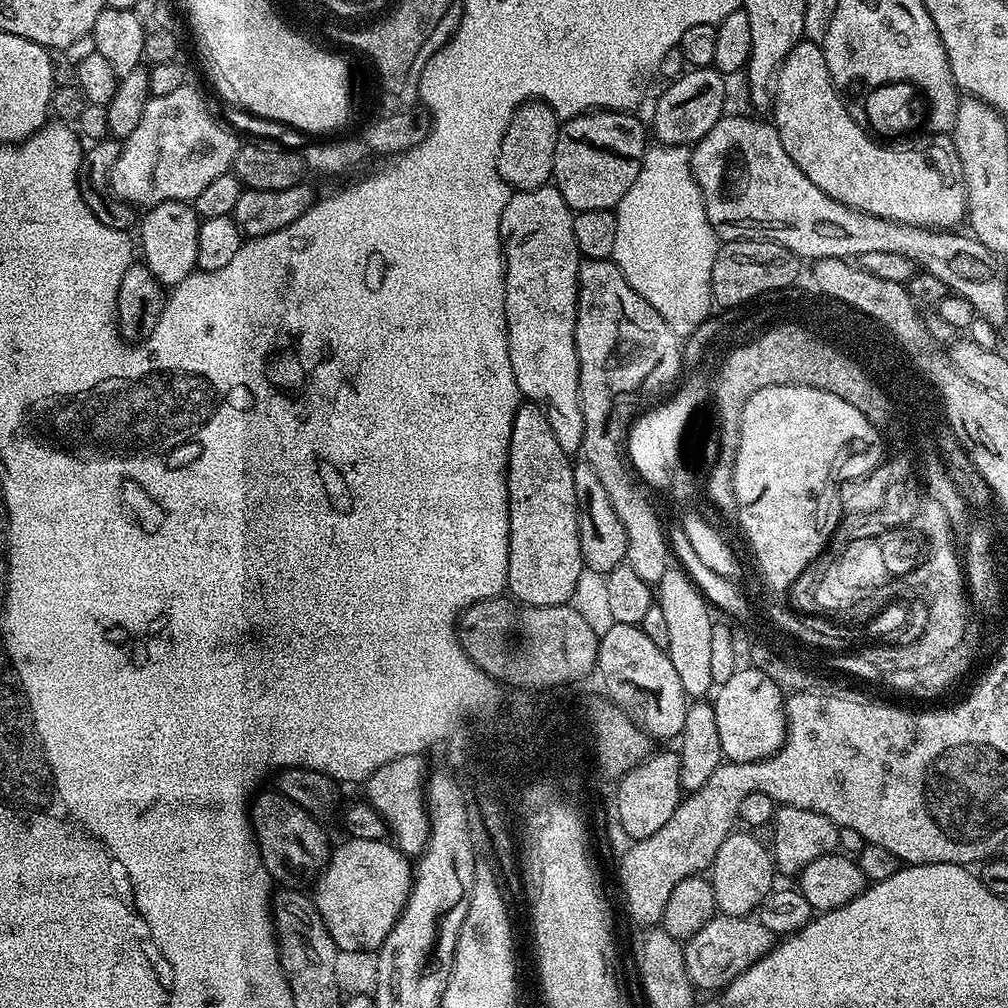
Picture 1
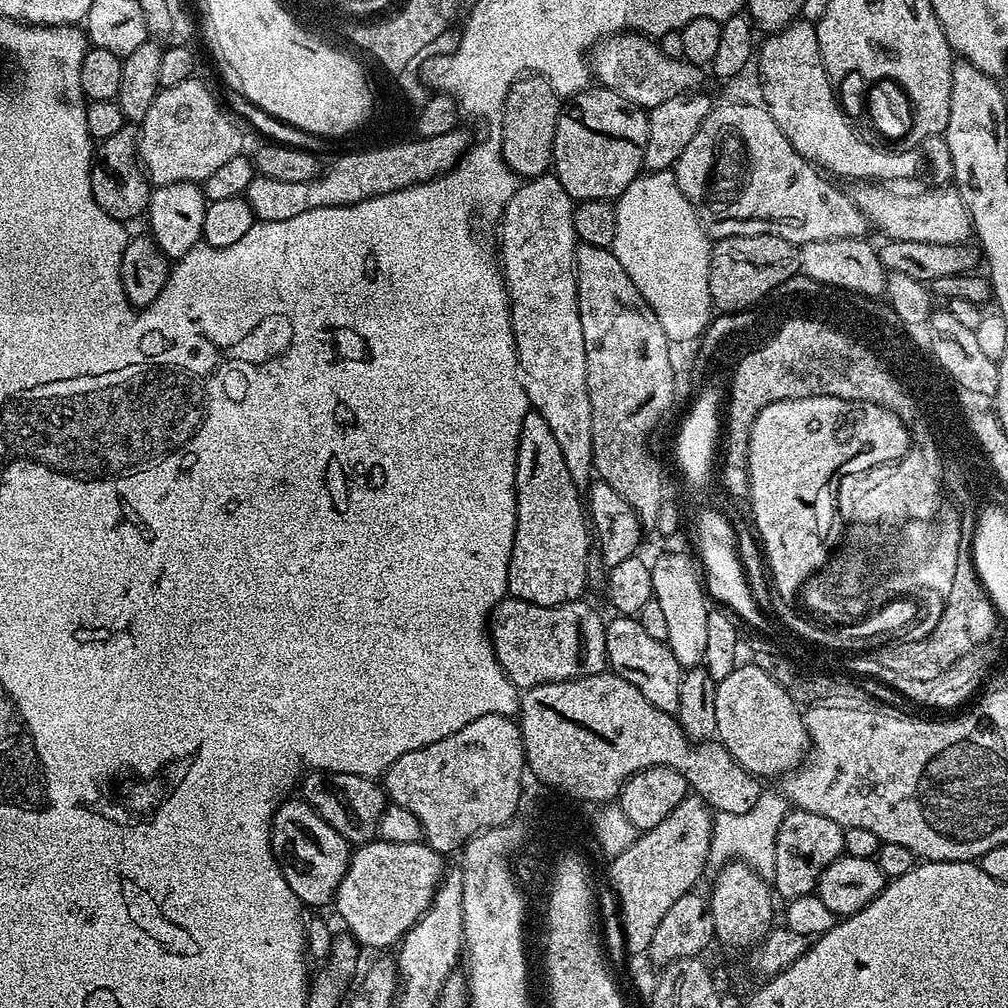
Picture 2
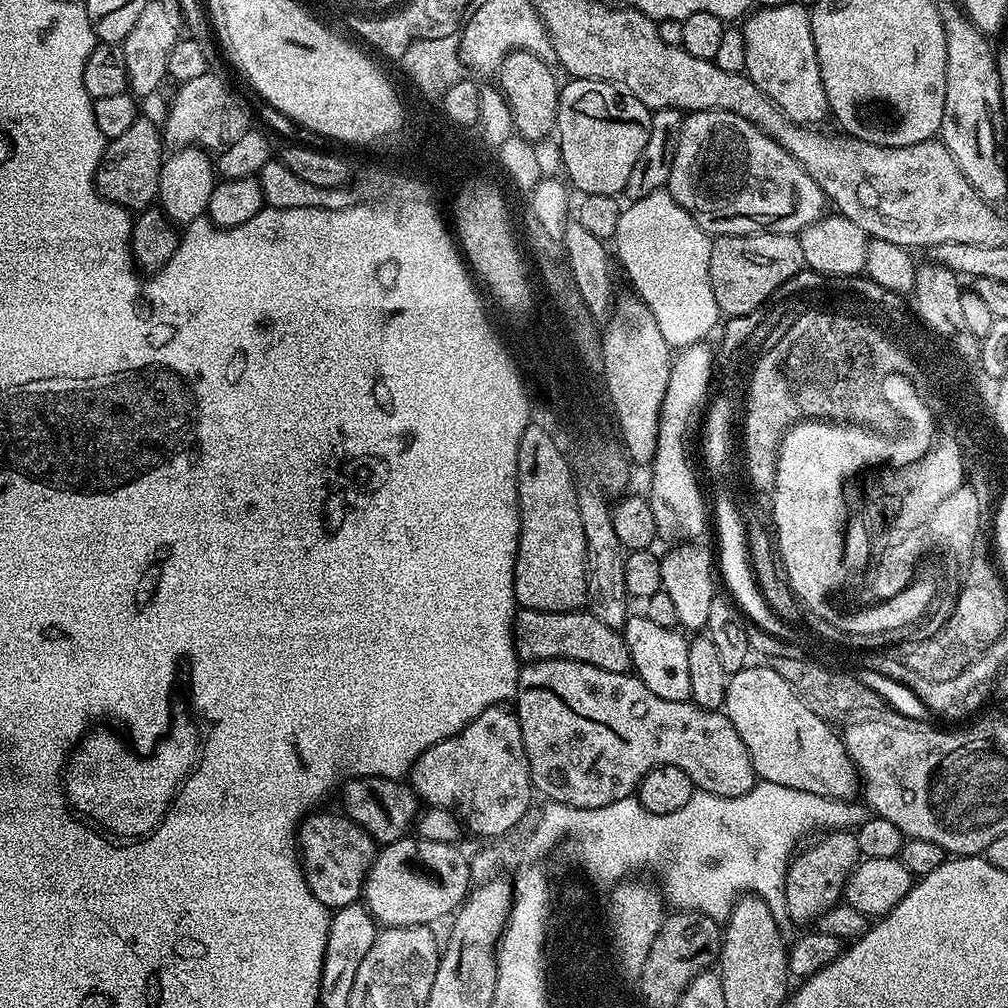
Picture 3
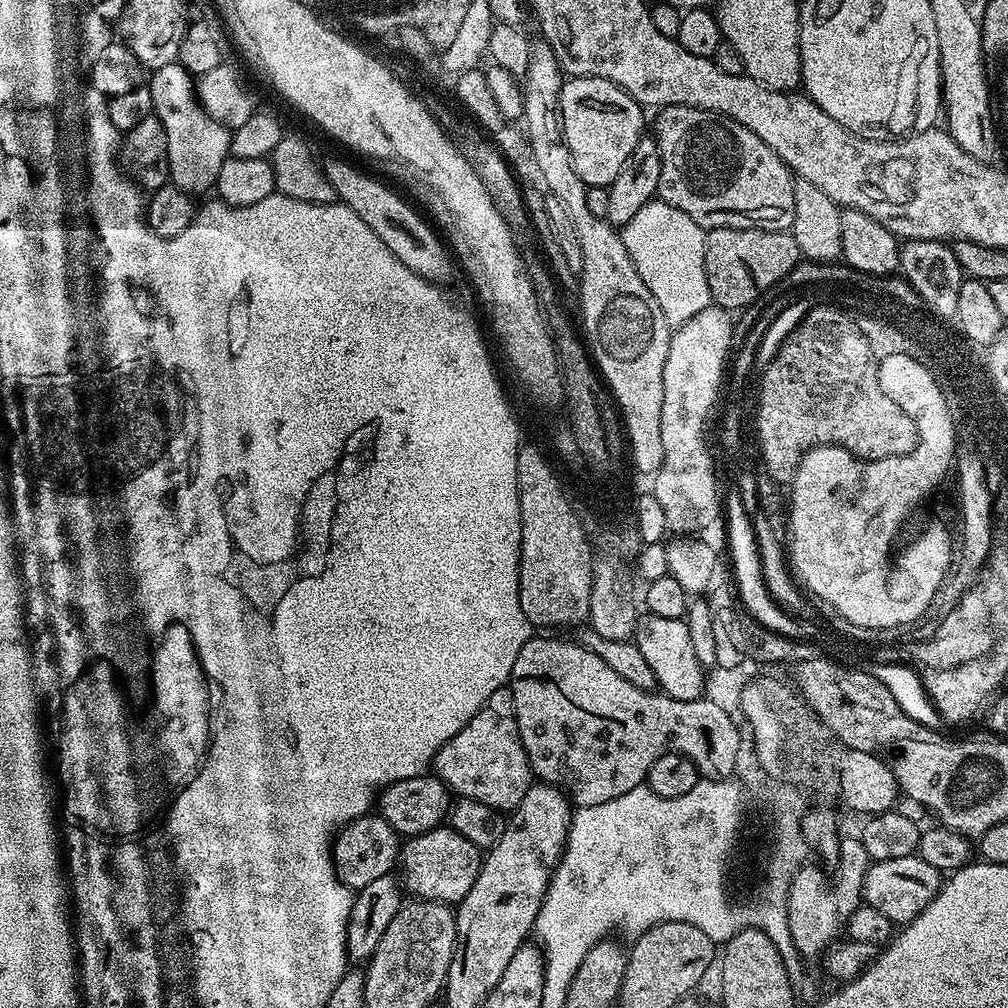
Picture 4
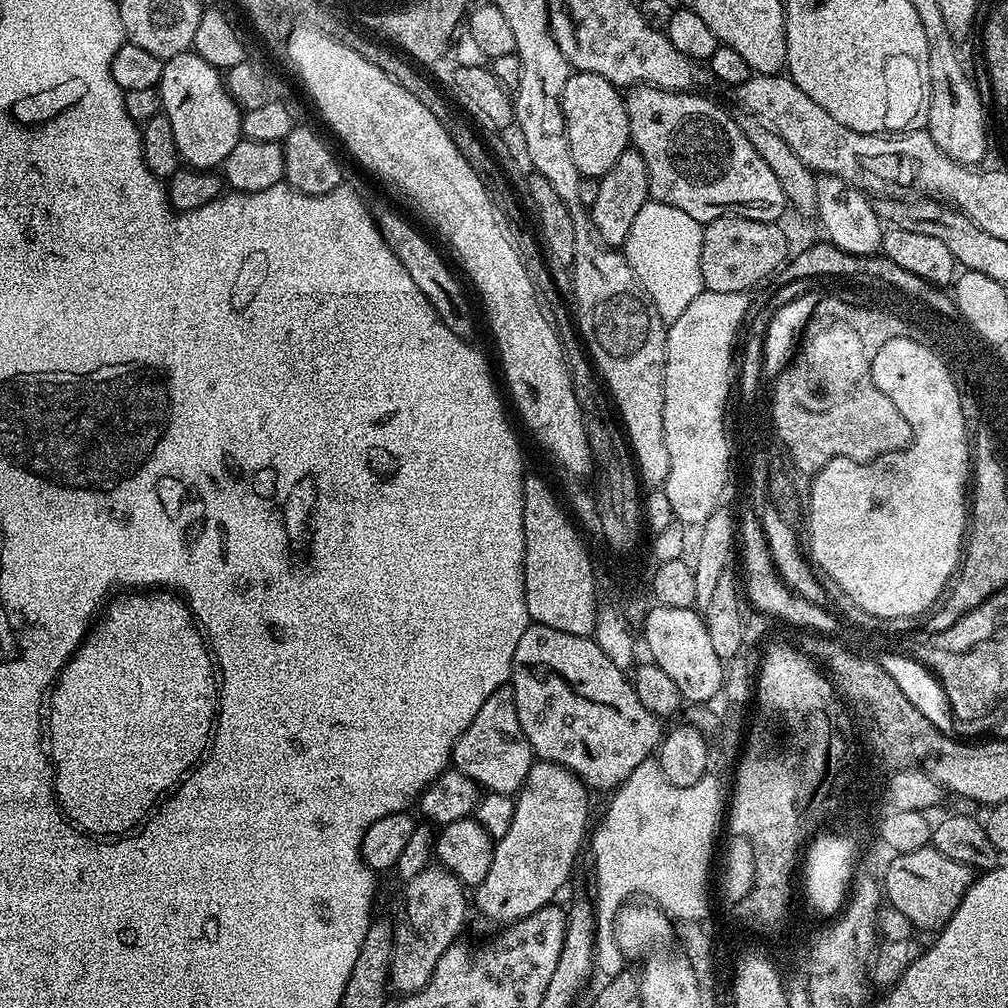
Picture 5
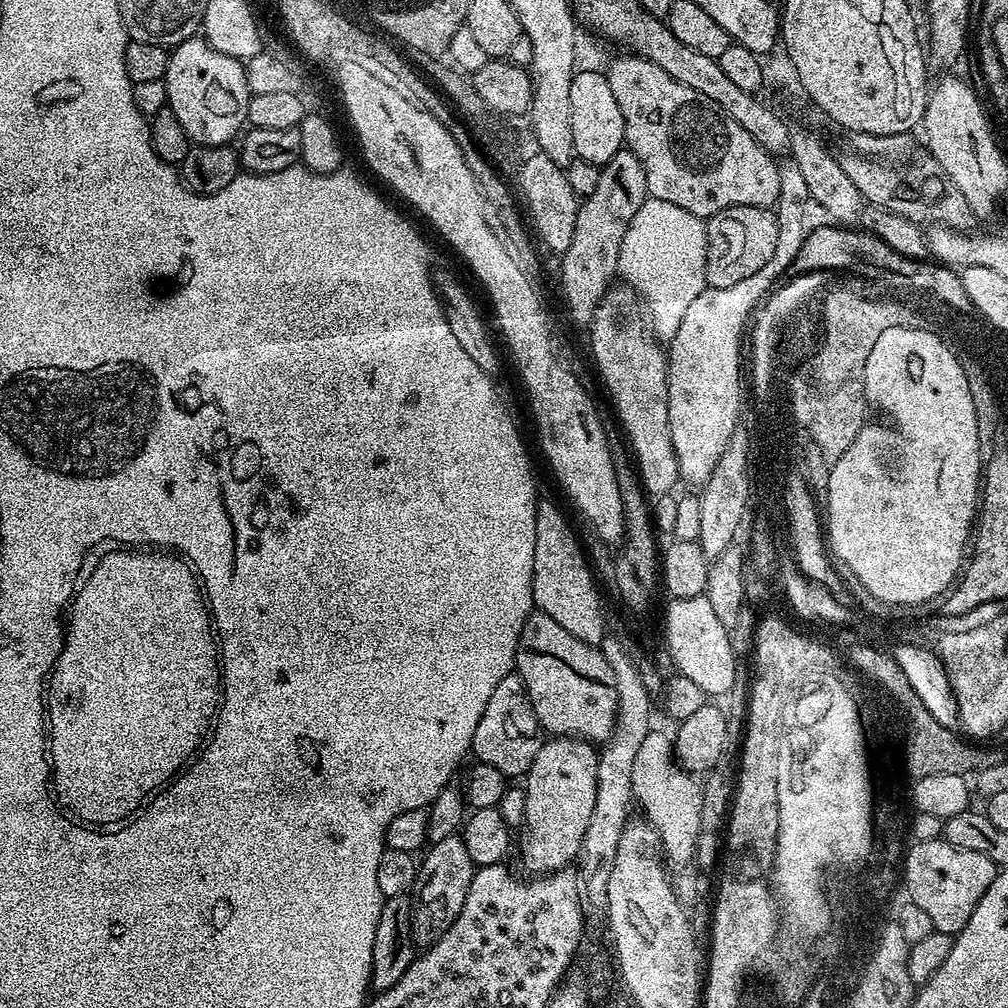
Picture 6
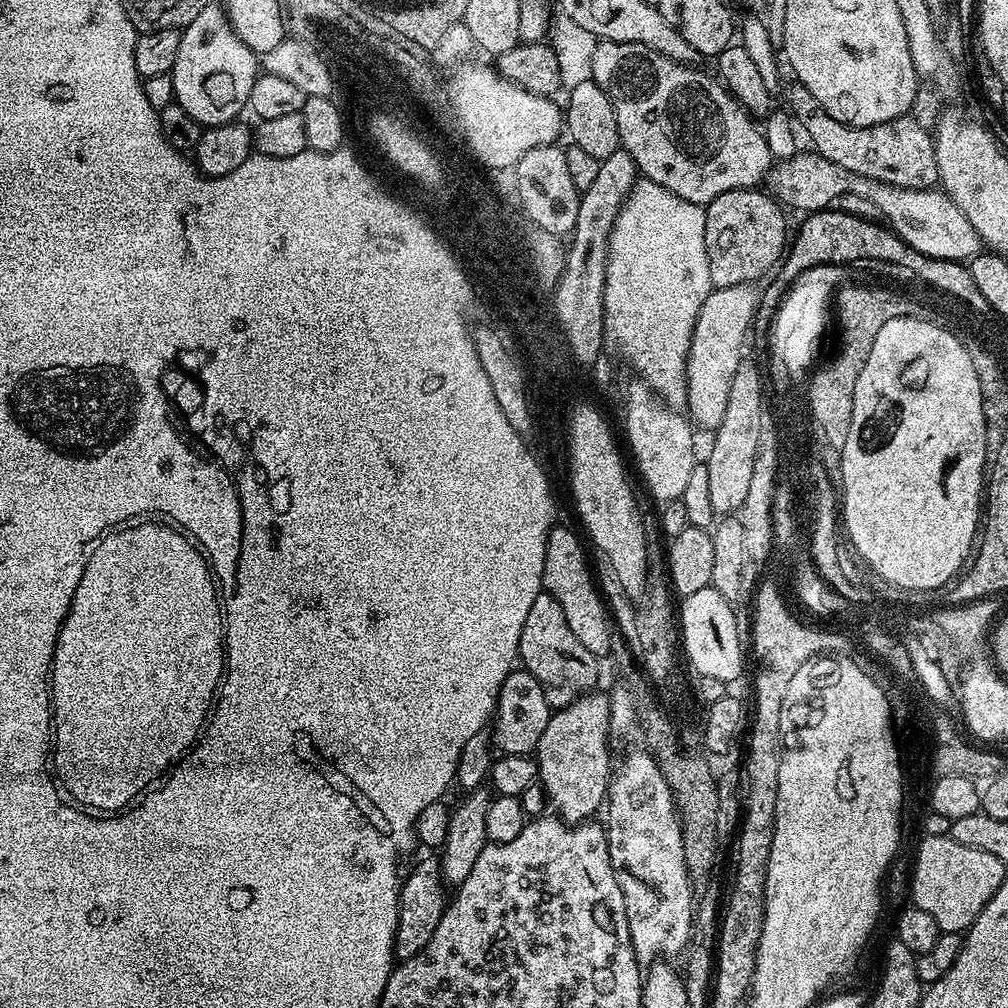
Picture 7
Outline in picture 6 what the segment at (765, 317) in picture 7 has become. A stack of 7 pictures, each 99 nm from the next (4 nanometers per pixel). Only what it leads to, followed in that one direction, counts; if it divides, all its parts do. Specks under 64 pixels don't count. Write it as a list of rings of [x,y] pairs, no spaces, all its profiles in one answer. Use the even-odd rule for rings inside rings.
[[[824,222],[821,228],[816,228],[813,232],[811,229],[805,235],[802,250],[798,250],[794,262],[787,270],[787,275],[793,278],[803,274],[804,268],[846,265],[852,264],[853,261],[867,261],[871,266],[879,265],[879,268],[883,267],[895,273],[901,272],[904,276],[911,277],[916,285],[931,289],[932,292],[936,292],[937,296],[943,297],[948,304],[955,305],[955,308],[961,309],[963,312],[968,312],[970,298],[966,298],[966,294],[962,290],[960,274],[955,267],[933,262],[928,258],[915,260],[909,256],[898,254],[898,250],[890,250],[890,246],[886,246],[886,242],[882,242],[882,238],[856,226],[841,226],[835,222]]]

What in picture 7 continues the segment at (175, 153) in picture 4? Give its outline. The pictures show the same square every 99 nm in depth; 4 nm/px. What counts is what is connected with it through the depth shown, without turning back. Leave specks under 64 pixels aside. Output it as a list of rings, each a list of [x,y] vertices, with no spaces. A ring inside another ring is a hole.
[[[210,2],[202,14],[198,14],[198,18],[194,18],[194,22],[187,24],[180,32],[178,59],[174,62],[170,75],[174,82],[175,103],[180,104],[182,110],[186,110],[186,114],[190,114],[190,118],[202,126],[213,128],[219,124],[233,123],[239,117],[236,115],[248,108],[250,90],[258,75],[258,56],[241,40],[227,11],[221,5],[219,8],[216,2]]]

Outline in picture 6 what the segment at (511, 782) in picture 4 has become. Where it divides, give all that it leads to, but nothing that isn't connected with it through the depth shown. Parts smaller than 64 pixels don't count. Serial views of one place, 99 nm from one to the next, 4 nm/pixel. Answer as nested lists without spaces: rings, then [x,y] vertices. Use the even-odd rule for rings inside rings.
[[[508,672],[506,678],[498,682],[494,694],[490,694],[490,702],[486,702],[482,718],[478,718],[478,730],[474,730],[472,735],[471,755],[476,755],[475,759],[479,763],[494,766],[494,770],[502,770],[506,777],[523,777],[544,741],[540,723],[536,721],[536,715],[528,701],[526,686],[519,672]]]

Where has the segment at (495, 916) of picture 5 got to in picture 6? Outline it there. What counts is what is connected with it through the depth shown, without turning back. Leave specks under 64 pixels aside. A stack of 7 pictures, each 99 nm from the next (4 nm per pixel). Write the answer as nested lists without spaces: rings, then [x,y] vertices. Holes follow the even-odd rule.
[[[552,736],[545,739],[544,744],[538,750],[538,754],[534,758],[534,762],[528,767],[526,773],[526,781],[528,780],[528,793],[524,796],[522,801],[522,807],[525,810],[525,818],[522,825],[522,832],[524,837],[520,840],[520,860],[529,868],[529,873],[532,874],[551,874],[558,872],[569,867],[568,863],[575,861],[580,854],[580,847],[584,841],[584,835],[586,834],[586,826],[590,826],[590,814],[594,811],[594,802],[596,801],[596,795],[598,794],[598,762],[600,757],[595,747],[589,746],[587,743],[581,742],[576,738],[565,738],[563,736]]]

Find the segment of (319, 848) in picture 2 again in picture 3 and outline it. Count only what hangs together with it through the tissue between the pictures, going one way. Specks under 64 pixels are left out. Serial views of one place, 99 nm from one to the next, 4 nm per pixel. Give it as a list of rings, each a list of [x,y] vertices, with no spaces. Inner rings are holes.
[[[313,811],[300,821],[298,855],[304,877],[318,902],[330,910],[350,906],[361,899],[367,874],[375,862],[378,845],[372,835],[349,816]]]

